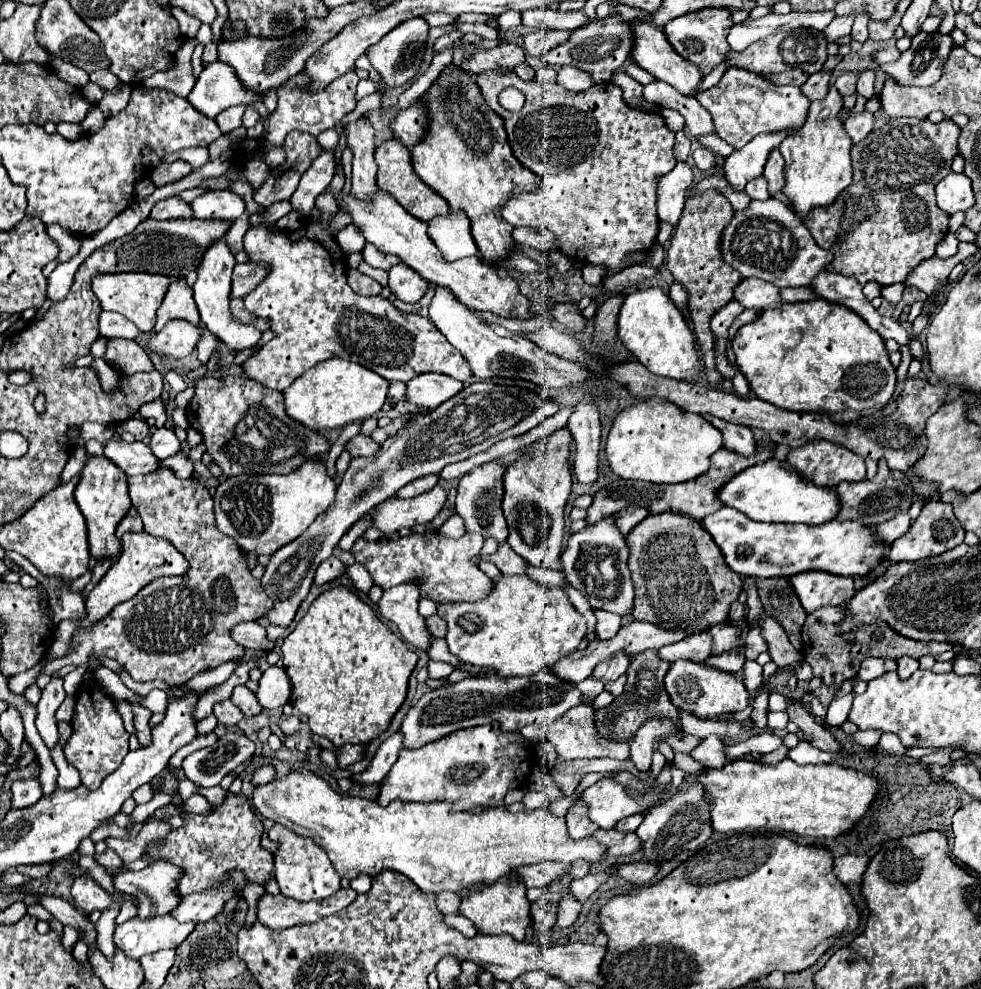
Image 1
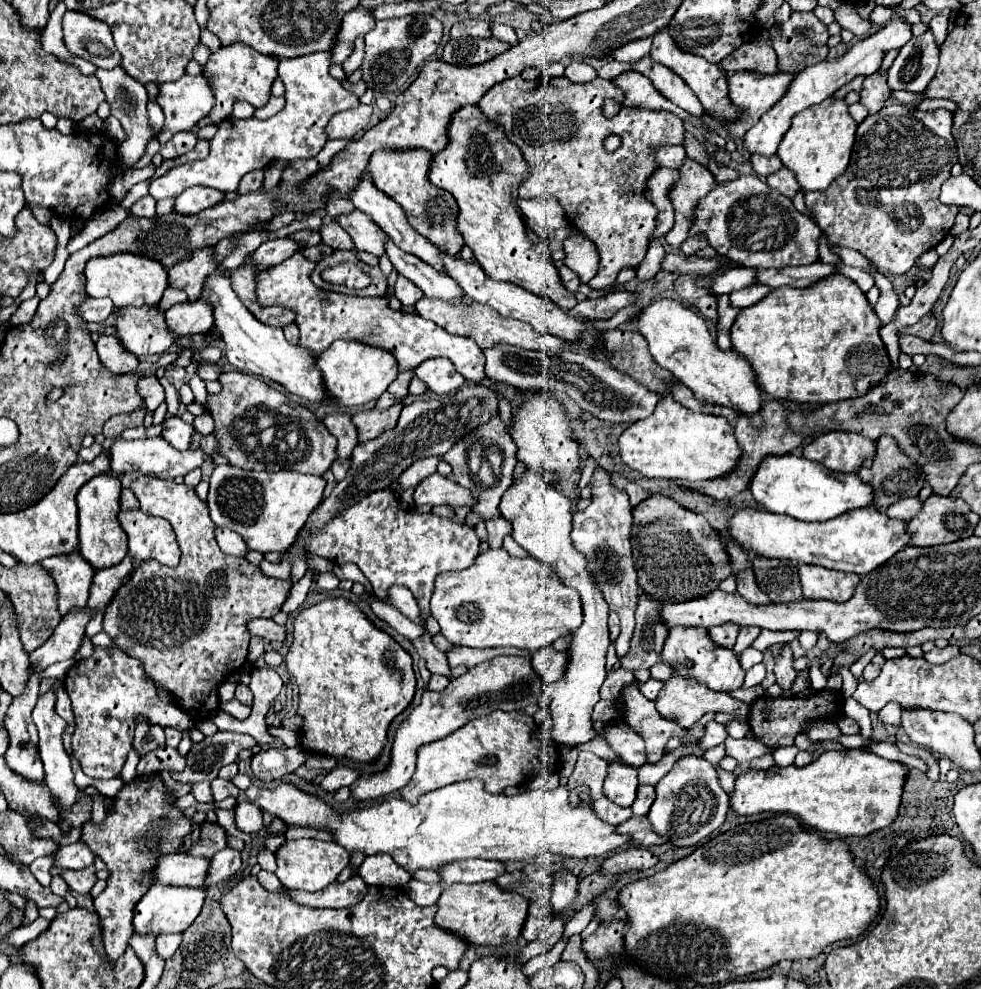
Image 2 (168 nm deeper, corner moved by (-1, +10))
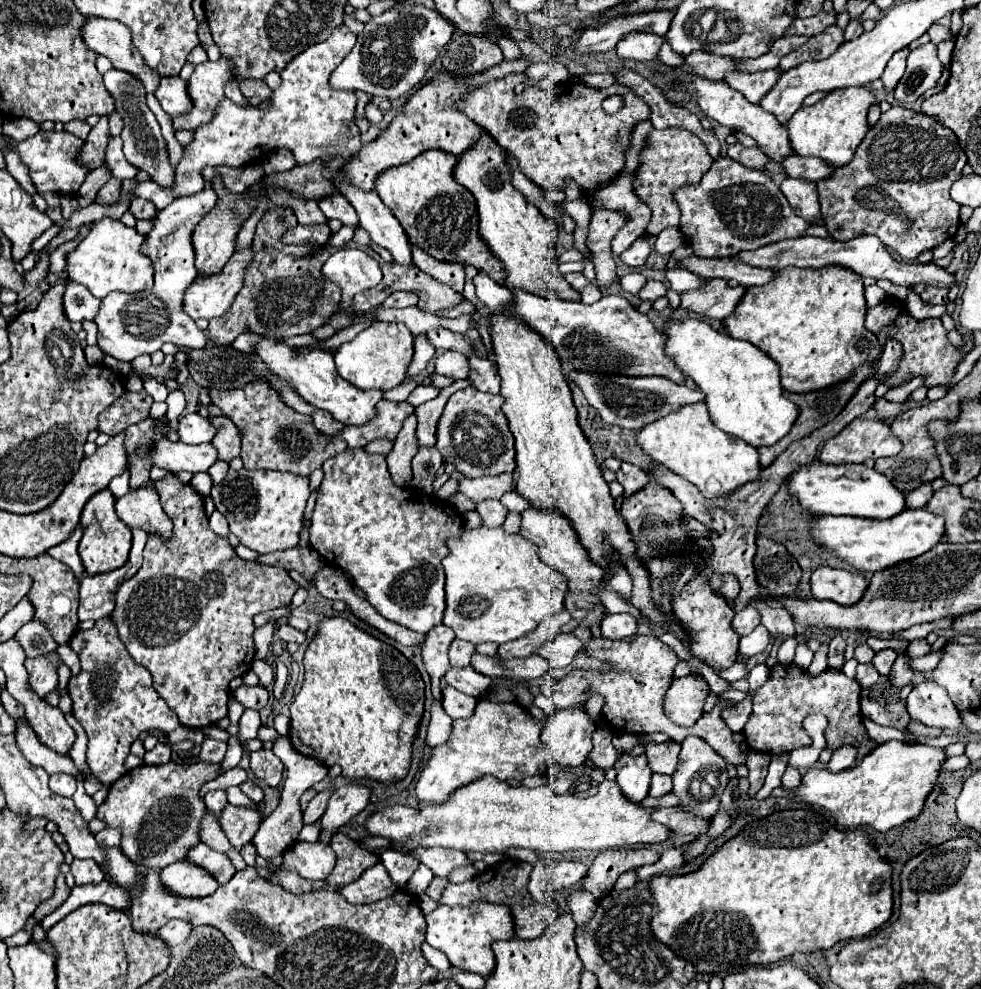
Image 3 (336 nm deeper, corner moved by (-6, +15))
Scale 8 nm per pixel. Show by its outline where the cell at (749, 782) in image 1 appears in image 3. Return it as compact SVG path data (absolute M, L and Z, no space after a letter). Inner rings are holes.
M890 740L880 744L850 770L832 774L826 768L810 768L802 778L802 786L792 792L796 794L796 800L830 810L840 828L848 830L872 826L878 832L888 832L908 820L914 820L922 812L928 794L936 786L944 760L946 752L942 748Z

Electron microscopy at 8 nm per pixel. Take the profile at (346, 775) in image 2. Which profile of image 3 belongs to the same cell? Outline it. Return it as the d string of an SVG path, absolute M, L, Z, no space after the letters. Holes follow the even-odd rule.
M320 792L310 800L310 804L308 804L308 808L304 810L304 816L302 816L304 824L314 824L316 820L320 820L320 816L324 814L326 802L328 802L328 794L332 794L332 792Z

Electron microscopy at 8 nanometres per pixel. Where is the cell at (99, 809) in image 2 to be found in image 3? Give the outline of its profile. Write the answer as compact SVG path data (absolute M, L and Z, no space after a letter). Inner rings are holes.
M66 713L65 719L76 733L76 740L69 752L69 755L78 769L90 776L92 775L92 772L86 763L86 750L88 743L86 733L80 723L74 718L72 713Z

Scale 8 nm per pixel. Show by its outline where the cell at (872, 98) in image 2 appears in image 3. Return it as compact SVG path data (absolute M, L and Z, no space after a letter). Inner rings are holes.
M904 48L904 50L896 52L896 54L890 58L890 62L888 62L888 66L886 66L884 74L882 74L884 88L886 88L888 92L892 92L892 88L896 88L898 80L902 78L904 68L906 68L906 58L908 58L908 54L910 54L910 48Z

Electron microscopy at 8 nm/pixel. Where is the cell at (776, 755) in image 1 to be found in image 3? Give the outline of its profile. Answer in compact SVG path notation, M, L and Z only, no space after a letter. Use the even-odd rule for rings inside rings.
M750 750L748 755L748 764L746 767L750 770L747 778L750 780L750 790L748 796L756 796L756 792L762 788L766 772L768 772L768 764L770 764L771 755Z

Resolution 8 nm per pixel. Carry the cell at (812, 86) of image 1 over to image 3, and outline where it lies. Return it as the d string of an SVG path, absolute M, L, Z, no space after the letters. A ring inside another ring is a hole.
M852 18L850 24L848 24L846 30L844 30L844 38L846 38L846 40L852 40L852 38L858 38L862 32L864 32L864 28L862 28L862 24L860 24L860 18Z

